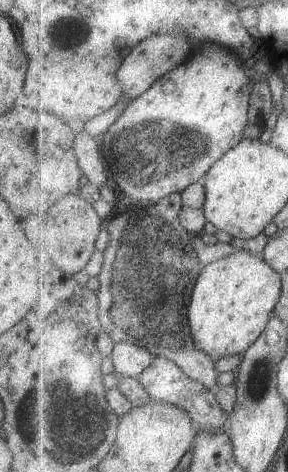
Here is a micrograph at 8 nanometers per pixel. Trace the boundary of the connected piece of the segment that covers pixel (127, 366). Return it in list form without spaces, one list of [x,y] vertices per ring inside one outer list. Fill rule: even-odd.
[[[127,341],[116,343],[111,354],[117,375],[136,379],[156,361],[156,357],[148,348]]]

